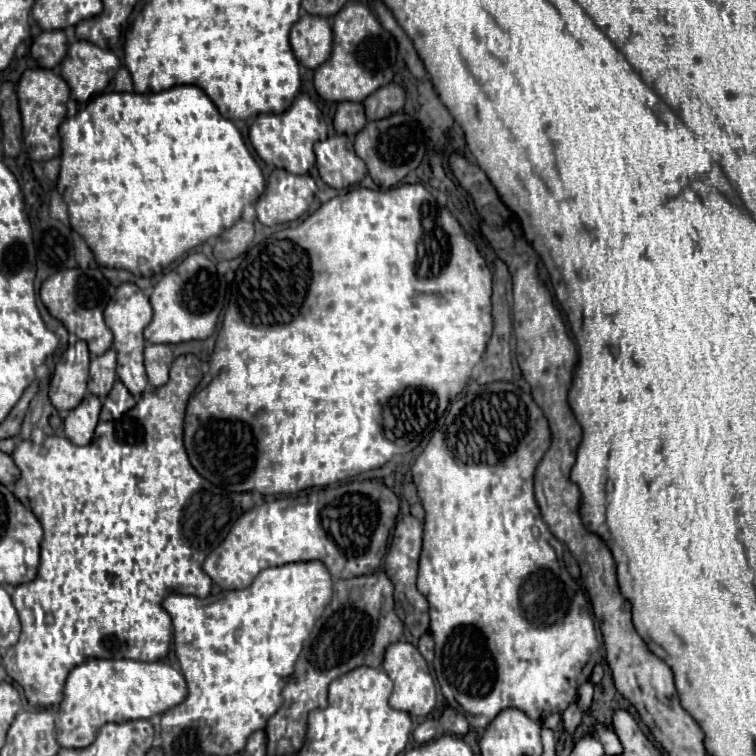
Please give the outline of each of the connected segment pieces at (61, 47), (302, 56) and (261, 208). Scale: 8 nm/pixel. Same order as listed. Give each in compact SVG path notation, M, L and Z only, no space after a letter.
M50 30L42 32L34 42L32 42L32 58L42 66L42 68L56 68L66 52L68 52L68 40L62 30Z
M304 14L290 32L292 50L296 58L308 66L316 68L324 60L328 60L332 52L332 28L330 20L324 16Z
M274 170L268 186L256 202L258 220L264 226L288 224L298 220L314 200L314 186L306 176L296 176L286 170Z

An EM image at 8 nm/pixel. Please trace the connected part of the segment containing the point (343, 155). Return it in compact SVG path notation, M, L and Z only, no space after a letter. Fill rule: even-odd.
M334 134L324 142L316 142L314 154L320 178L332 188L350 188L366 174L366 164L356 156L346 134Z

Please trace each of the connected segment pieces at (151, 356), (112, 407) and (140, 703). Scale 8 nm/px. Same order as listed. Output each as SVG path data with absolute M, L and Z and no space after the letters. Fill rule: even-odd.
M146 344L144 350L144 366L148 372L150 386L158 388L168 382L168 370L174 360L170 344Z
M116 380L110 394L103 403L100 418L120 419L128 410L136 405L136 399L120 380ZM106 413L106 415L105 415ZM106 416L106 417L105 417Z
M90 658L76 666L66 680L64 700L56 720L58 744L64 748L86 748L96 738L100 726L164 714L166 710L178 706L186 694L184 676L166 660L136 662Z

